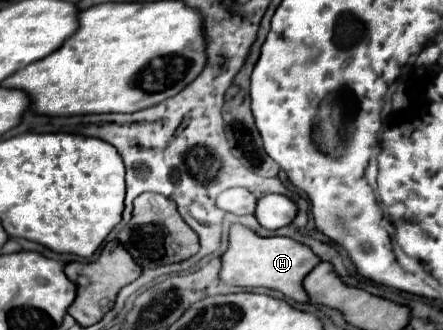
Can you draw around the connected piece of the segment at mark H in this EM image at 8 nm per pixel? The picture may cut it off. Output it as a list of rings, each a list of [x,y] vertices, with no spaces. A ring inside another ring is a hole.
[[[242,225],[230,227],[228,249],[220,259],[222,259],[222,269],[220,269],[222,283],[240,285],[240,287],[276,289],[284,293],[288,299],[294,299],[296,303],[308,301],[308,295],[302,287],[302,279],[320,263],[320,259],[306,245],[290,237],[260,237]]]

